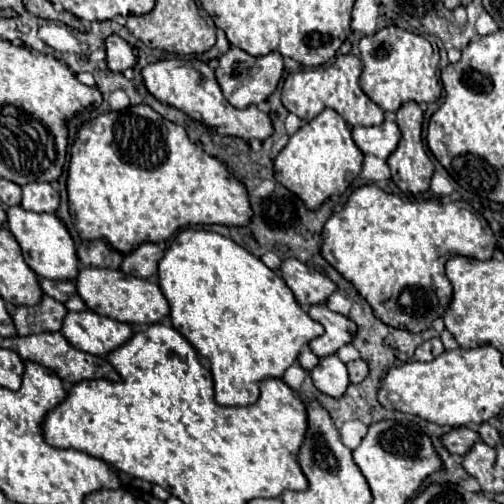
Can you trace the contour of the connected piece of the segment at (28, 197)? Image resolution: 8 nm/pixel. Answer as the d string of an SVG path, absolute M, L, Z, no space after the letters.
M33 182L23 186L21 206L31 212L57 212L59 208L59 192L45 182Z

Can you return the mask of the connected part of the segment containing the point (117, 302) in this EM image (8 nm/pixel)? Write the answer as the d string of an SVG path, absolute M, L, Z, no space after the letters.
M81 268L75 284L87 308L101 316L127 322L133 326L149 326L169 316L169 302L163 296L161 288L145 278L125 276L121 270L109 270L109 268Z

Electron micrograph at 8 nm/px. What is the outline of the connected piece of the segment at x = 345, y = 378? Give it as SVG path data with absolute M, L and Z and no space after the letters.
M335 354L325 356L319 360L319 364L313 368L311 380L315 388L331 398L341 398L349 386L349 374L345 362L341 362Z

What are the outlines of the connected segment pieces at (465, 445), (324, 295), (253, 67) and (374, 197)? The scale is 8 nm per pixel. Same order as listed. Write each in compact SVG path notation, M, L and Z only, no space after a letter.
M467 426L463 428L455 428L451 430L449 434L443 436L443 444L445 448L451 452L451 454L459 454L459 456L465 456L475 442L479 442L479 432L477 430L471 430Z
M289 258L281 264L281 278L291 288L295 300L303 310L313 304L325 304L333 292L337 292L337 284L323 276L317 270L307 268L303 262Z
M235 46L219 58L219 68L215 70L217 82L219 82L225 98L235 108L247 108L247 106L265 102L273 94L273 90L277 88L281 74L283 74L283 56L279 52L271 52L267 56L255 58L255 56L243 52L241 48L235 48Z
M369 184L357 188L345 208L325 222L321 256L357 288L381 322L419 334L431 328L433 320L441 318L451 304L453 284L445 274L445 264L455 256L491 258L495 250L497 240L493 232L489 232L489 226L473 210L461 208L453 200L409 200L404 195L387 194L375 184Z

